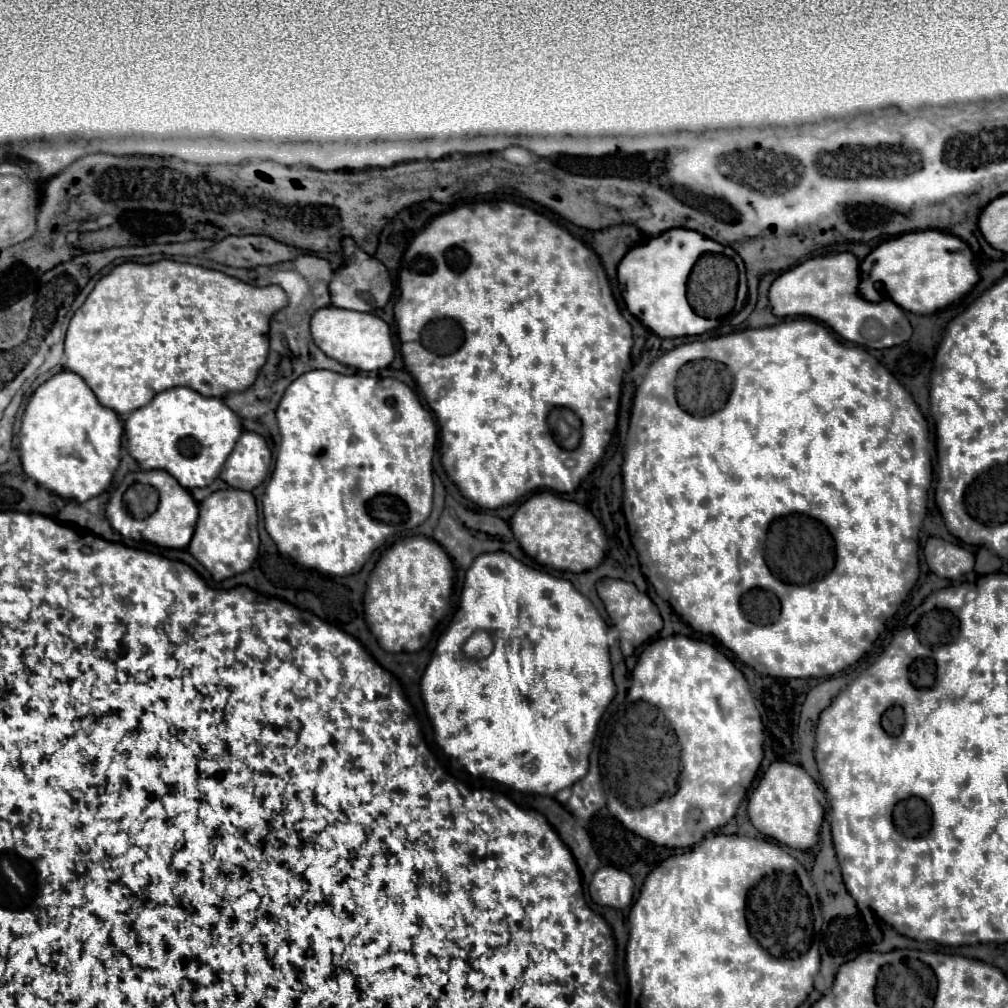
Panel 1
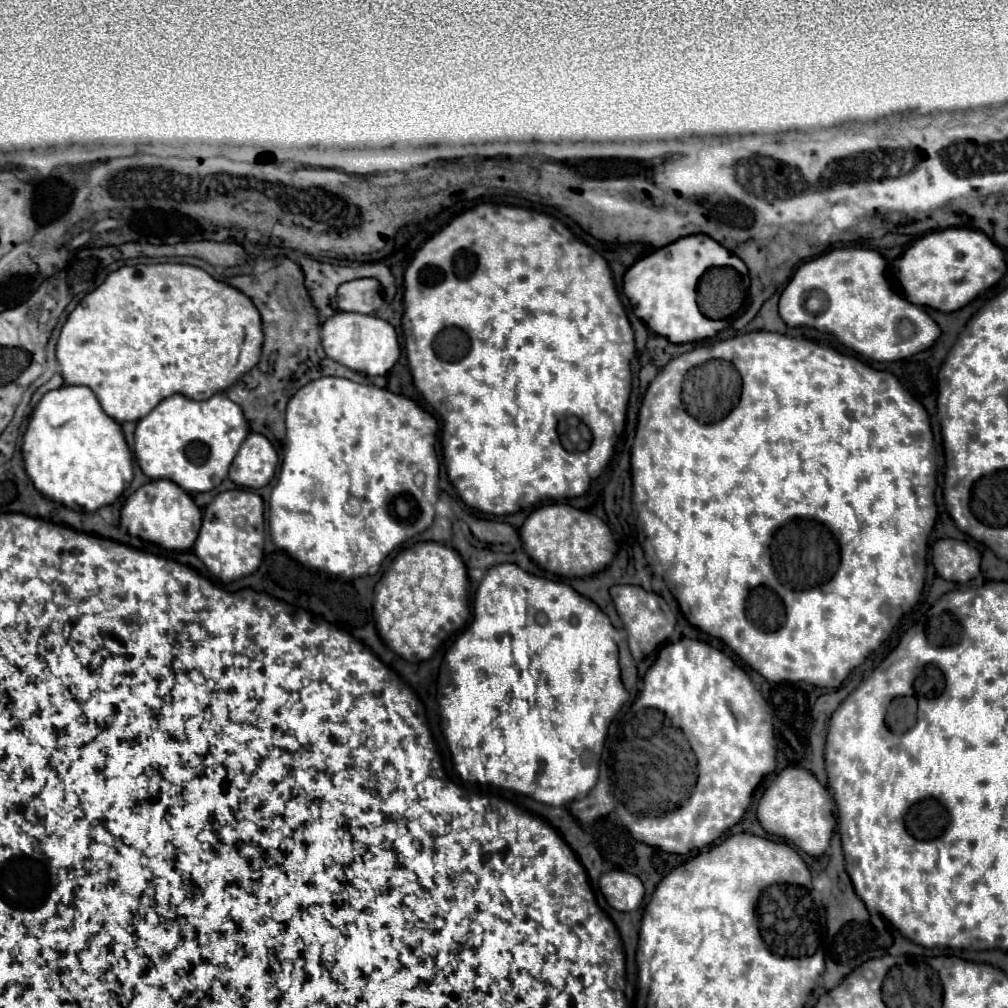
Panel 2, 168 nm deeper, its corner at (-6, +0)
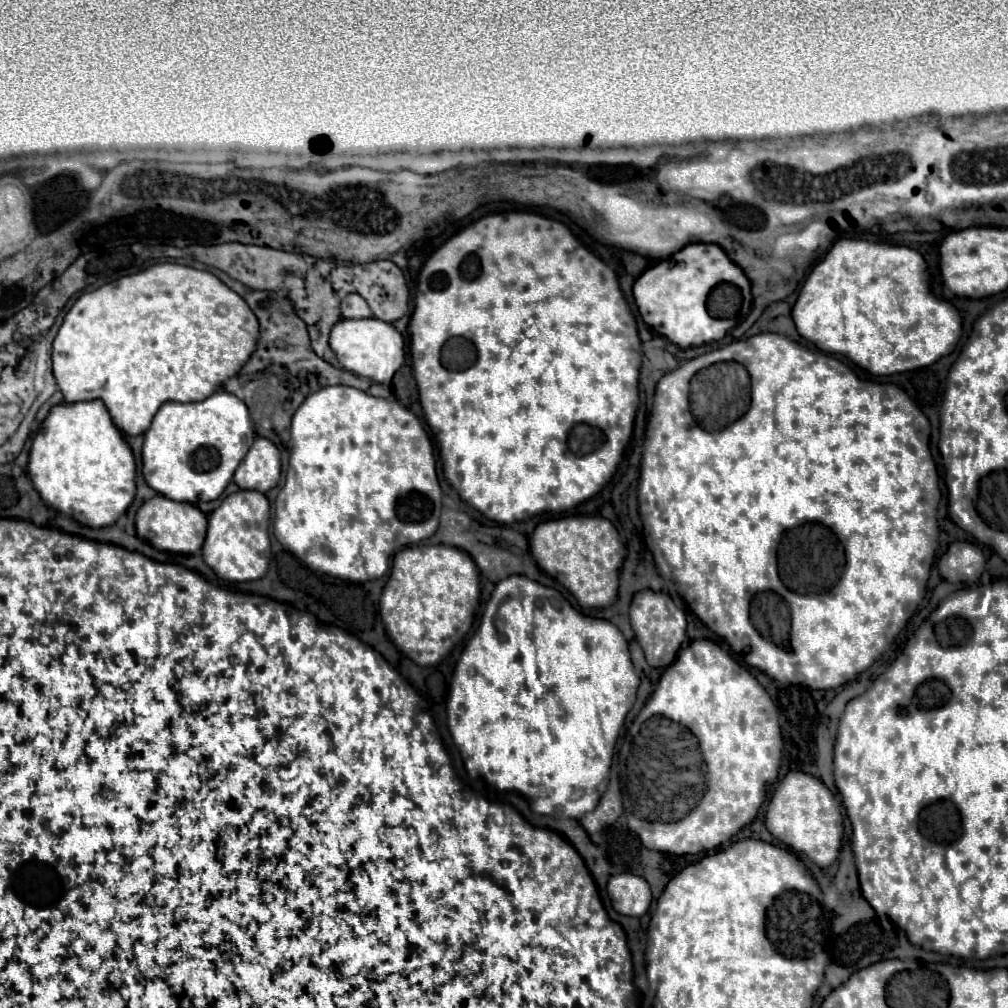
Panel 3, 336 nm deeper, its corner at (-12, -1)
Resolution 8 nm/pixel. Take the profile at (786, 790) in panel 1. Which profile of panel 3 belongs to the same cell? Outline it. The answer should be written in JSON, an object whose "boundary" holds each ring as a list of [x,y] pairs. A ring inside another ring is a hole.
{"boundary":[[[789,772],[779,782],[765,814],[767,830],[793,852],[805,854],[817,866],[829,866],[837,860],[843,836],[843,826],[839,824],[843,824],[841,804],[837,804],[835,796],[819,778],[805,772]]]}

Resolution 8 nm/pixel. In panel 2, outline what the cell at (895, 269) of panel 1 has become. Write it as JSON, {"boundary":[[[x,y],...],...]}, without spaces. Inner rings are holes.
{"boundary":[[[951,227],[933,231],[917,239],[901,259],[895,261],[895,277],[903,287],[903,295],[915,303],[939,311],[957,311],[981,291],[993,287],[1007,271],[1005,251],[985,233],[973,229]]]}

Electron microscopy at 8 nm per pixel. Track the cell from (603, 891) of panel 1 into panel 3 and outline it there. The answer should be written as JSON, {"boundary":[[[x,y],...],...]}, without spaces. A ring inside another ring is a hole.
{"boundary":[[[629,872],[611,876],[607,894],[613,908],[625,916],[643,916],[651,906],[651,888],[647,880]]]}

